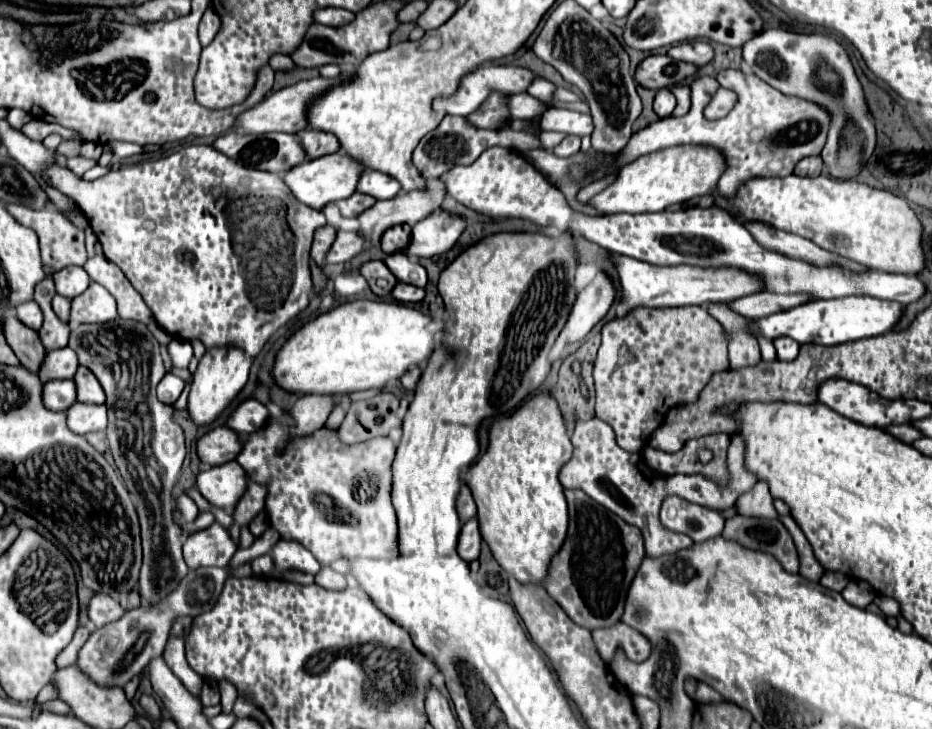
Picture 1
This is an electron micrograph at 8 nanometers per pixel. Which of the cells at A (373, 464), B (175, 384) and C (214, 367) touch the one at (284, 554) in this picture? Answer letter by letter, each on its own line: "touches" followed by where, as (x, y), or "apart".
A: touches (304, 547)
B: apart
C: apart

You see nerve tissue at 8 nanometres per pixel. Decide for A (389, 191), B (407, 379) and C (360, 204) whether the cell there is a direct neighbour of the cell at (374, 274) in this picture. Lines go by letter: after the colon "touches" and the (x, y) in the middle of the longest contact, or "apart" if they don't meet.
A: apart
B: apart
C: apart

